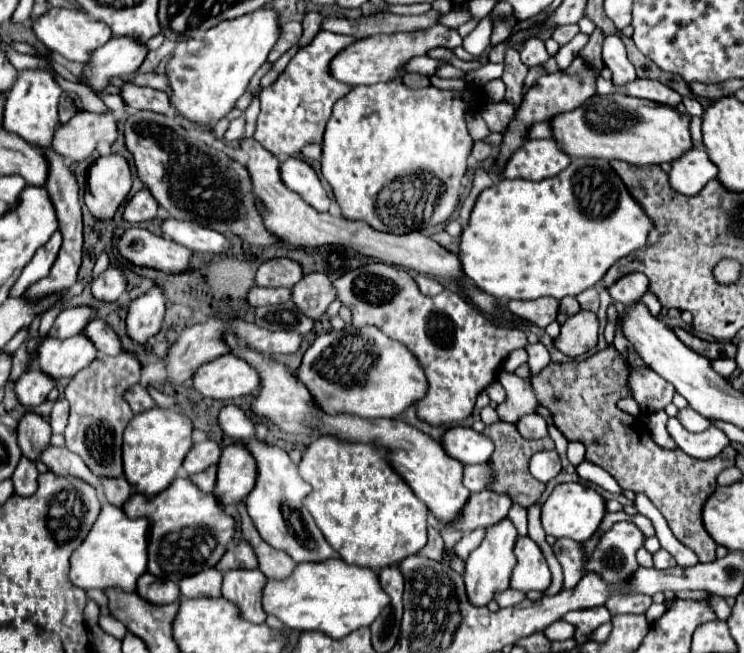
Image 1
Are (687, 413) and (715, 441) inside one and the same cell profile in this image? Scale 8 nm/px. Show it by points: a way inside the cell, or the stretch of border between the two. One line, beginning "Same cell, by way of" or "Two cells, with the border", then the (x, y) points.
Two cells, with the border (676, 417), (686, 430), (693, 433), (704, 432), (711, 425)

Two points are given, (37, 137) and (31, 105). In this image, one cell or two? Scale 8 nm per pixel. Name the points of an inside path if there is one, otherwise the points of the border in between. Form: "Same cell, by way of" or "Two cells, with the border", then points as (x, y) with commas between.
Same cell, by way of (38, 135), (42, 111)

